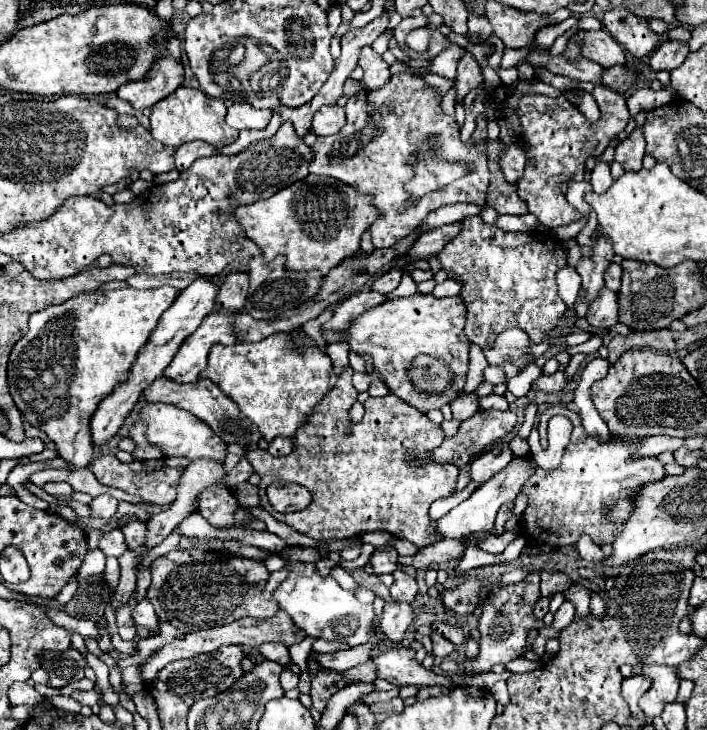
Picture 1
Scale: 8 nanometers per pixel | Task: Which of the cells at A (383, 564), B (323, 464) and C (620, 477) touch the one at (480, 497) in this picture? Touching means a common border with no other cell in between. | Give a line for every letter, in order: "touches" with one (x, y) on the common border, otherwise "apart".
A: apart
B: touches (434, 532)
C: touches (527, 479)

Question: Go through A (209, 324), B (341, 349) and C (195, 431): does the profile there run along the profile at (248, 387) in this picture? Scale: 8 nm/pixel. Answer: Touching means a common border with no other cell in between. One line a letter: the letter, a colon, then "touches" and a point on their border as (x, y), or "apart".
A: touches (209, 351)
B: touches (331, 364)
C: apart

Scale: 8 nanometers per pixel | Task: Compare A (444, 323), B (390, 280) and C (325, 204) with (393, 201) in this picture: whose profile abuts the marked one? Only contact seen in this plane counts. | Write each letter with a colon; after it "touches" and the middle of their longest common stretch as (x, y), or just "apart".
A: apart
B: apart
C: touches (354, 191)

